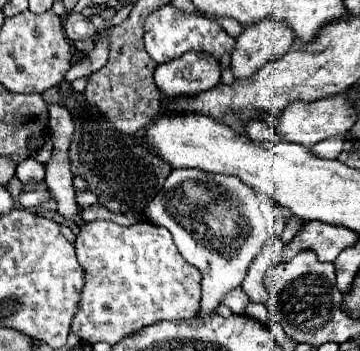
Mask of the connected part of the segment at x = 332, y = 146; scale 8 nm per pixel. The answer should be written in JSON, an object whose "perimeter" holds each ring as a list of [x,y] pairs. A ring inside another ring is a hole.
{"perimeter":[[[333,137],[316,144],[316,147],[312,147],[310,151],[324,159],[337,159],[343,149],[343,144],[343,139]]]}

